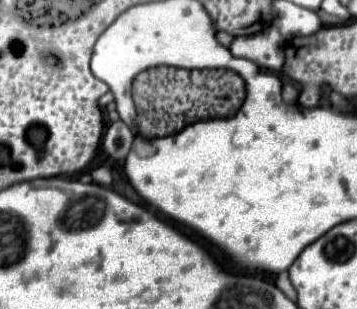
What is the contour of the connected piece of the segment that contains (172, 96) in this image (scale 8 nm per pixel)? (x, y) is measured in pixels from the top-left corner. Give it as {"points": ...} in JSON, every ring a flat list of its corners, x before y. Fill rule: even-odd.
{"points":[[173,66,143,70,133,80,133,102,137,108,137,130,143,138,171,136,195,120,231,118,241,108,245,84,231,70,183,70]]}

